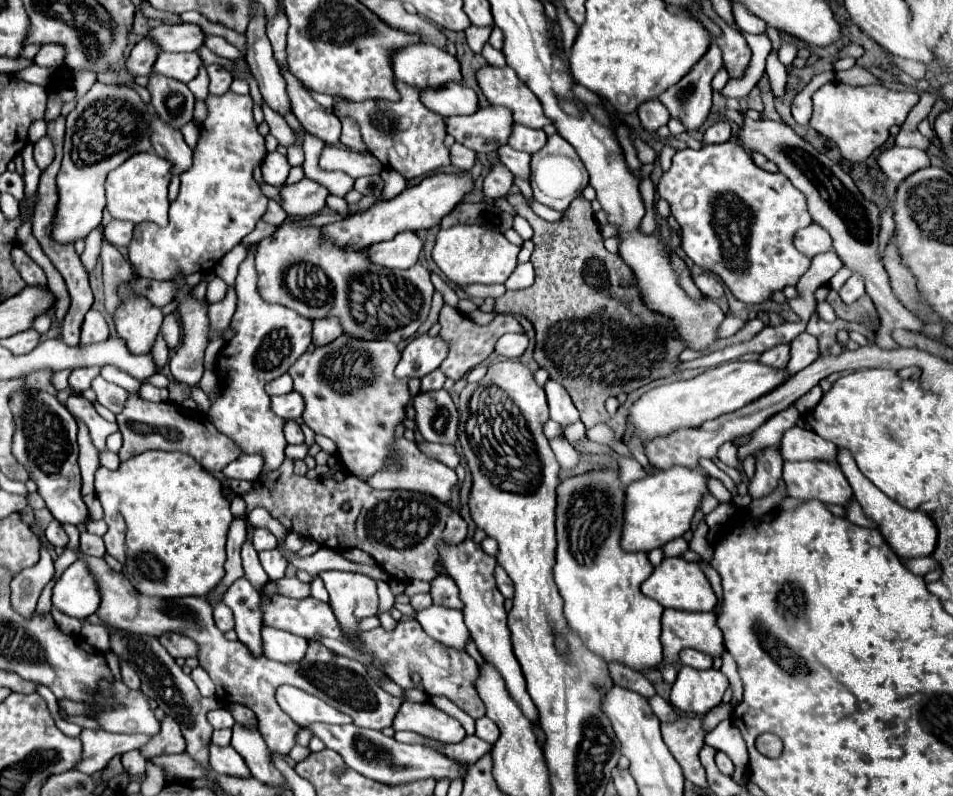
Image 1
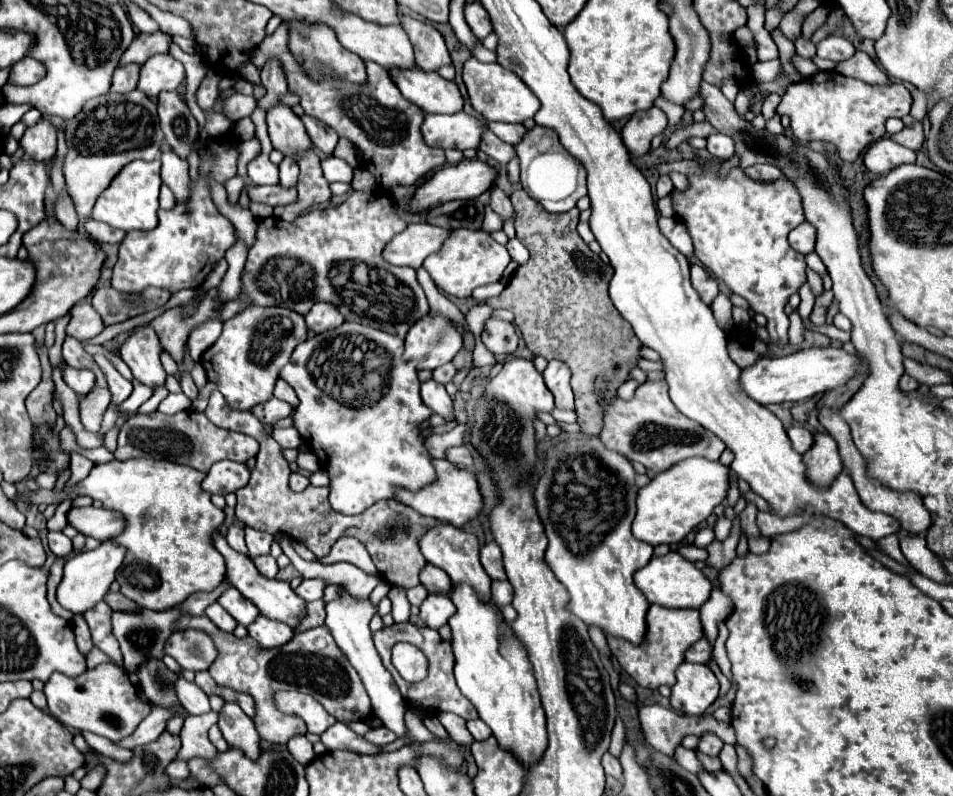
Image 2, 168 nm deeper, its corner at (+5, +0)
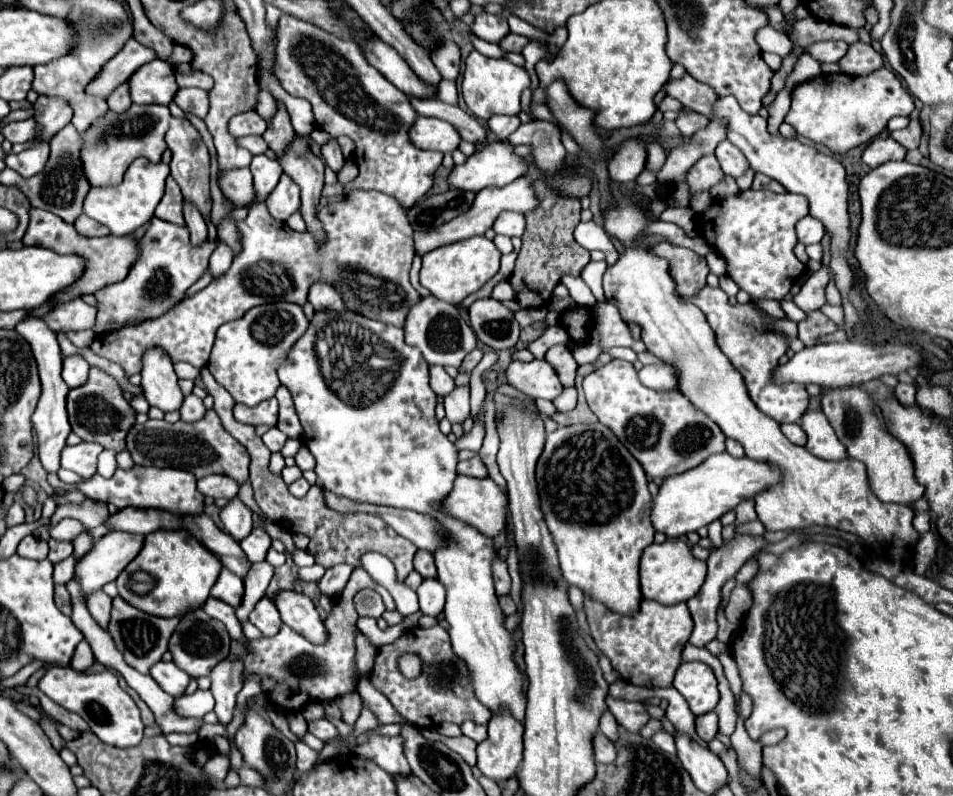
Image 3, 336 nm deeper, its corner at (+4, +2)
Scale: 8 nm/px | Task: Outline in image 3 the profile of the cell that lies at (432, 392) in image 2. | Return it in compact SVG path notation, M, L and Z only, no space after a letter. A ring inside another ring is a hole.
M431 365L429 373L431 373L431 387L437 395L445 397L447 393L453 391L453 387L455 387L453 379L447 375L447 371L441 365Z

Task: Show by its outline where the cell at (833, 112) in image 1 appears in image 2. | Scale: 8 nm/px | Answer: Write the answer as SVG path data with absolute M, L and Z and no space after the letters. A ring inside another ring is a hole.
M820 71L800 83L790 85L776 111L790 117L790 127L798 141L834 143L840 159L854 163L868 145L884 137L886 119L908 115L910 105L910 91L900 83L880 87L844 77L836 71Z

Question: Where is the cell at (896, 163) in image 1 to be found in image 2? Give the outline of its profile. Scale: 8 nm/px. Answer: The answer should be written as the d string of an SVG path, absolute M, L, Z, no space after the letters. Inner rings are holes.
M882 137L880 141L872 143L864 153L864 165L868 167L868 171L876 175L886 175L892 169L914 161L916 161L916 153L908 147L894 143L890 137Z

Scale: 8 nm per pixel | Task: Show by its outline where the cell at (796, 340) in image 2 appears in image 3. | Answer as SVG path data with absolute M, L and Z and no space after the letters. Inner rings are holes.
M823 261L823 267L815 271L801 287L801 293L793 297L793 302L803 311L820 309L826 303L827 283L833 279L831 269Z

